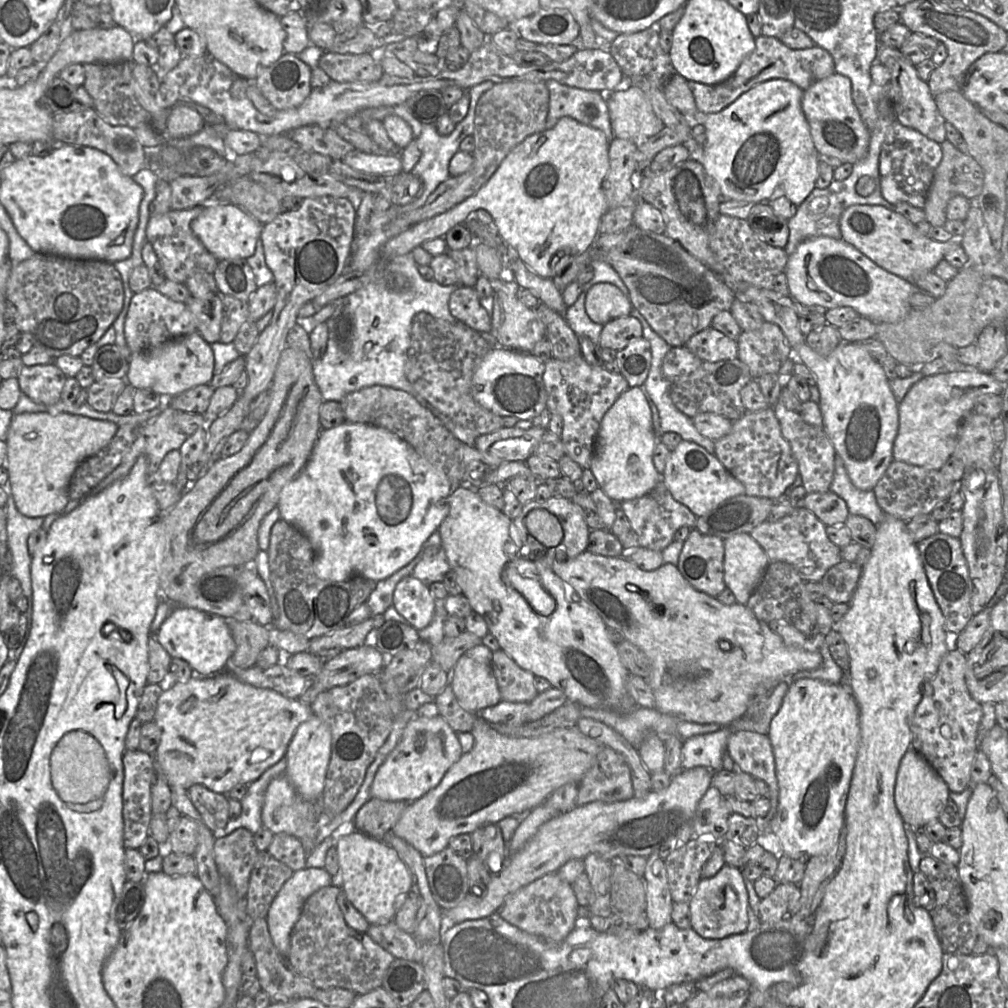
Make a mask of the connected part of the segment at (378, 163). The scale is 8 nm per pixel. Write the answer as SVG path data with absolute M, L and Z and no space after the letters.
M354 150L344 156L341 161L355 170L377 175L396 174L402 171L399 153L366 154Z

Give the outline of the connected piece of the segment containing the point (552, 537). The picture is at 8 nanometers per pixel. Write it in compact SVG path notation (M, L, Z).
M547 509L531 510L525 524L528 532L544 546L557 546L563 539L563 528L558 518Z

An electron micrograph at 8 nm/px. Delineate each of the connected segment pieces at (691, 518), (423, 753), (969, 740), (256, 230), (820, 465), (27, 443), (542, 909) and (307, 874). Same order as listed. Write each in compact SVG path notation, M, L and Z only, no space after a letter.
M662 480L644 496L618 503L630 521L631 530L638 535L640 546L650 550L663 551L675 541L674 534L679 528L695 529L697 525L698 517L673 498Z
M442 716L415 717L407 723L400 741L377 770L371 797L385 801L415 801L436 787L462 754L457 733Z
M952 639L952 645L942 658L936 675L923 687L922 700L916 708L910 724L911 747L937 771L949 790L956 793L973 786L971 785L971 766L978 751L976 737L983 715L982 705L972 698L966 685L966 663L967 654L955 648Z
M230 202L210 204L191 222L191 230L205 248L219 261L229 258L248 258L256 249L262 225L249 213Z
M781 401L772 407L781 427L781 433L791 447L797 461L799 475L807 494L830 490L834 476L834 461L836 450L826 435L824 428L806 423L798 412L788 410Z
M24 412L21 414L13 414L6 439L7 455L6 464L8 471L8 481L11 488L11 493L14 498L15 505L18 511L27 517L45 517L53 513L61 513L69 502L69 484L76 468L87 458L95 455L102 448L104 448L114 437L118 426L111 421L97 420L81 415L70 413L60 413L58 415L50 415L46 412Z
M554 872L509 895L496 913L527 933L537 935L551 943L560 943L576 927L579 904L572 884L564 881Z
M324 867L303 868L293 873L293 875L284 883L274 898L266 917L268 930L276 949L284 958L288 959L288 961L291 932L301 915L305 901L314 892L329 885L333 885L333 880L331 875L325 870Z

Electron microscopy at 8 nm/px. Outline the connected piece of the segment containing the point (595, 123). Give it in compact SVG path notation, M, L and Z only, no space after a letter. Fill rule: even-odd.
M553 79L545 82L550 96L546 130L552 129L562 117L570 117L603 131L609 143L613 141L615 135L604 93L571 87ZM590 106L598 109L598 114L594 118L590 118L586 113L586 109Z

